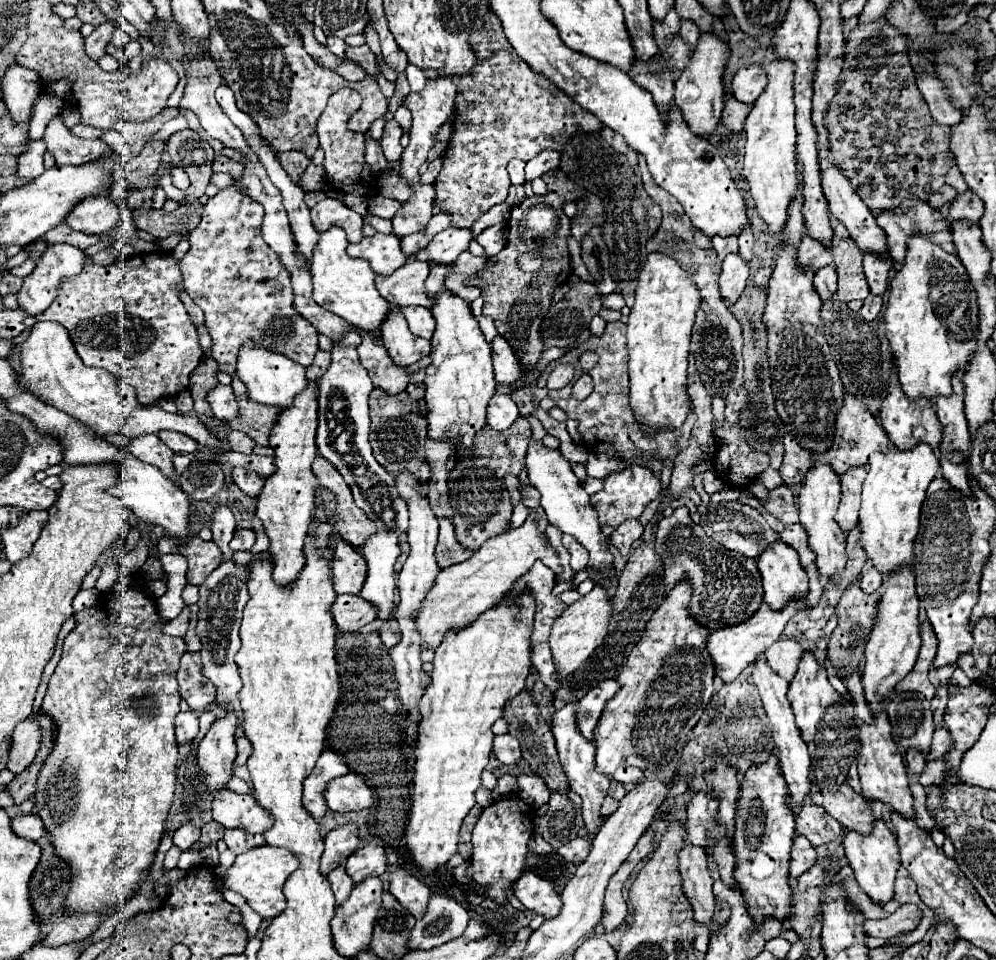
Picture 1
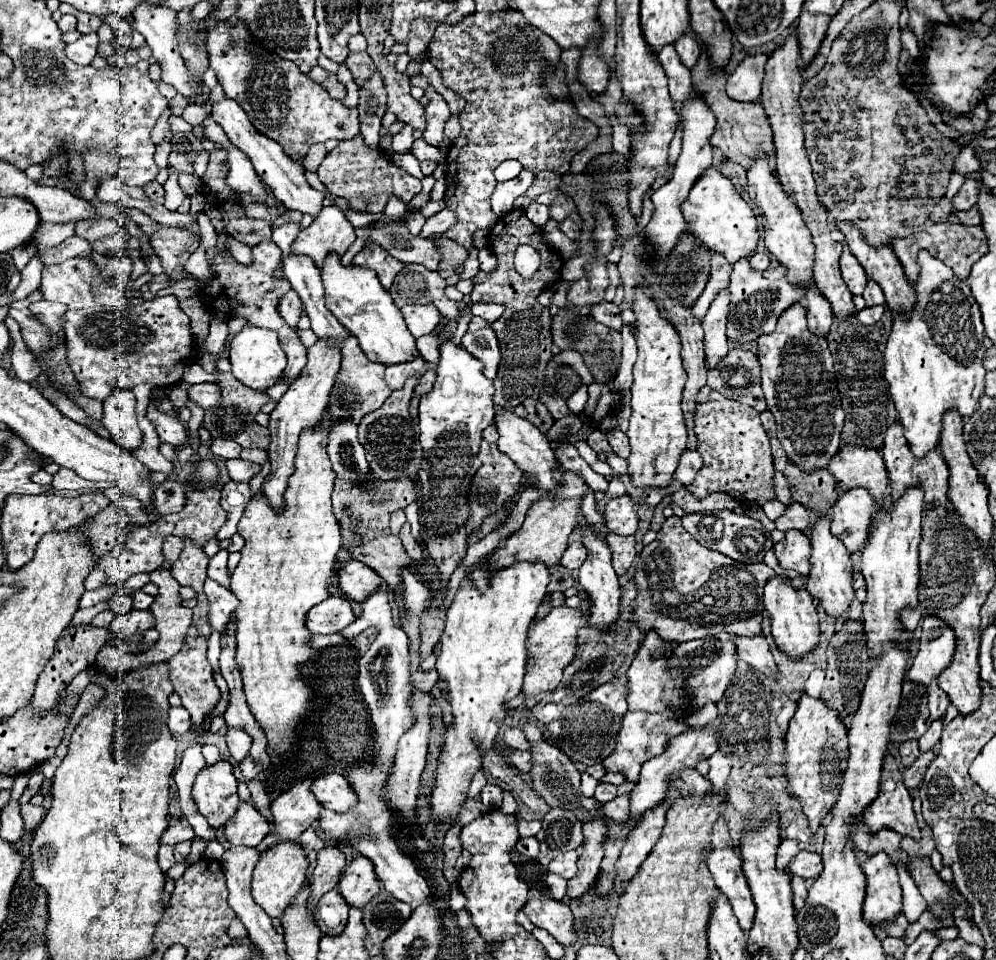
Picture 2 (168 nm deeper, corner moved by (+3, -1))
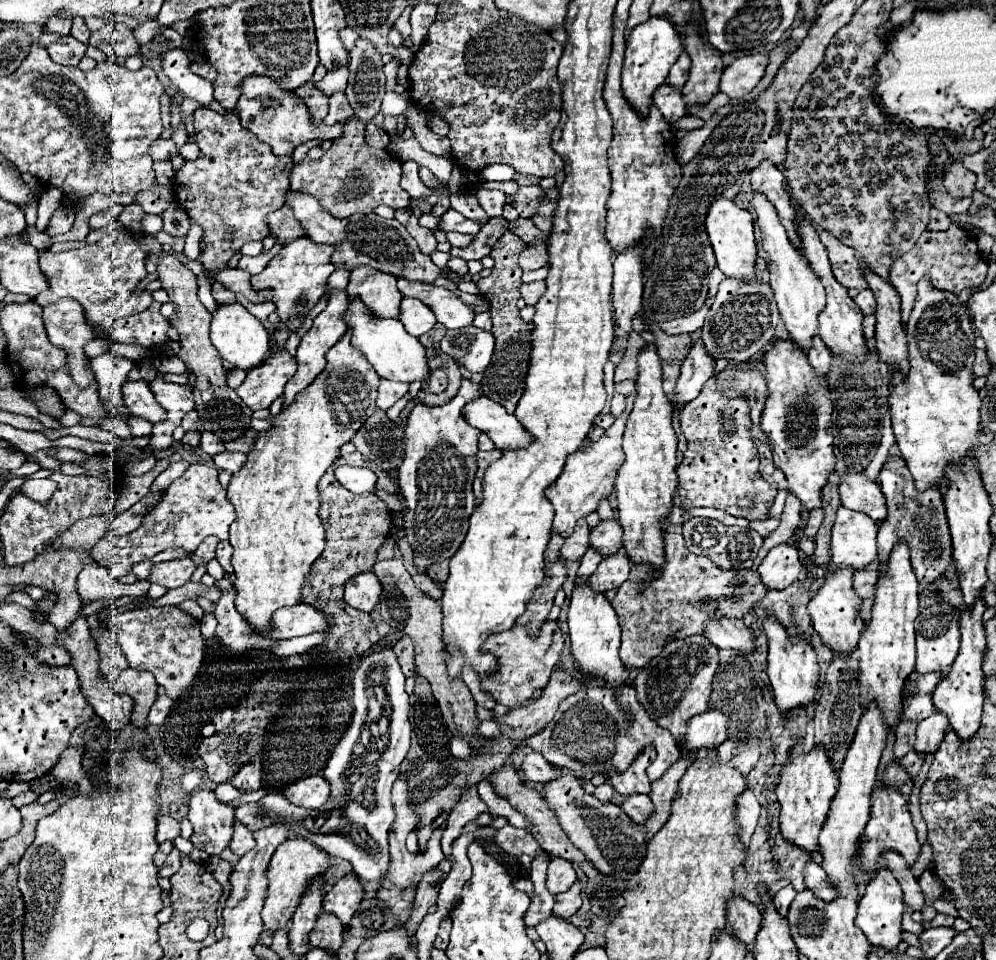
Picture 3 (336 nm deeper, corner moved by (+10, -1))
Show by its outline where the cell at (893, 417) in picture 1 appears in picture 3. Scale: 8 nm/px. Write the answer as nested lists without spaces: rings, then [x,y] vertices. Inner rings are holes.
[[[890,455],[886,465],[880,471],[880,489],[886,495],[888,503],[888,521],[878,527],[878,561],[880,569],[886,569],[886,563],[890,559],[892,549],[904,541],[910,547],[910,563],[918,577],[920,587],[928,587],[930,583],[942,579],[944,571],[952,563],[952,541],[950,541],[950,529],[944,509],[944,497],[938,487],[926,489],[924,493],[914,489],[912,475],[908,473],[908,467],[904,465],[902,457]]]

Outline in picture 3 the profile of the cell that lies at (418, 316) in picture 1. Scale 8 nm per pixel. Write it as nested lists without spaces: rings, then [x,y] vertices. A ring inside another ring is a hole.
[[[406,297],[402,301],[400,321],[406,327],[406,331],[414,337],[420,337],[420,335],[428,333],[436,325],[434,313],[420,299],[412,299],[412,297]]]

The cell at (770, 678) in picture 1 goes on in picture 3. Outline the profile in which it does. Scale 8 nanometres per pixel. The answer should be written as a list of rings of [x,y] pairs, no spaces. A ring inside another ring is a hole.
[[[722,617],[720,623],[708,623],[704,629],[704,637],[712,641],[716,647],[726,647],[726,649],[736,649],[736,651],[752,651],[752,633],[740,619],[728,619]]]

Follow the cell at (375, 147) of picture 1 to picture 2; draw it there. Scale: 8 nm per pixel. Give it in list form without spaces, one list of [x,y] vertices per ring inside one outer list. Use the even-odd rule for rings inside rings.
[[[375,71],[375,75],[359,89],[359,121],[361,121],[361,137],[365,145],[379,145],[379,129],[381,117],[387,111],[387,91],[383,89],[383,79]]]

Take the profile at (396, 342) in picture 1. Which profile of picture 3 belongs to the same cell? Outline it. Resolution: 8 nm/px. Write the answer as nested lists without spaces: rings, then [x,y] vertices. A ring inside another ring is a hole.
[[[382,379],[380,387],[378,387],[378,407],[382,411],[388,411],[400,397],[406,395],[406,391],[408,391],[408,385],[398,383],[398,381]]]

